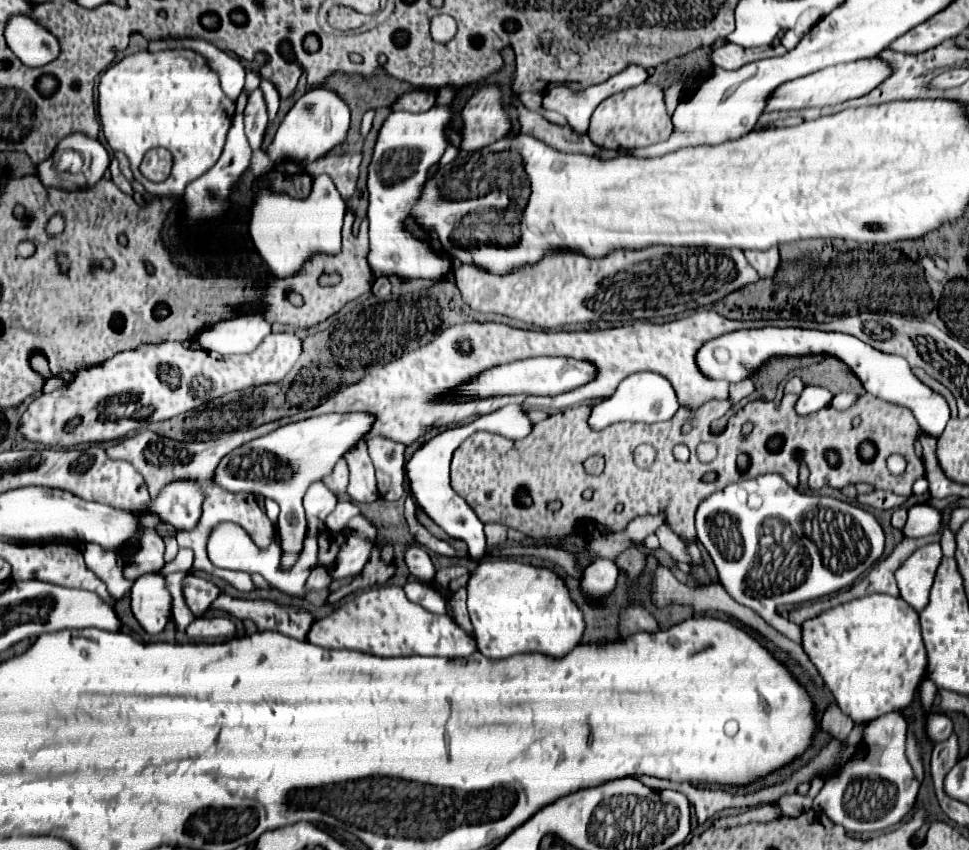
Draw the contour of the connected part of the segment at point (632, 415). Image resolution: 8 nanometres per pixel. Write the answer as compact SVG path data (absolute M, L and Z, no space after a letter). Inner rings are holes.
M633 373L627 379L621 381L621 385L617 387L617 391L609 397L603 399L601 403L597 403L591 411L589 423L595 429L605 429L613 423L619 421L633 421L633 423L659 423L669 419L679 407L679 401L675 397L675 391L671 387L671 383L661 377L659 373Z

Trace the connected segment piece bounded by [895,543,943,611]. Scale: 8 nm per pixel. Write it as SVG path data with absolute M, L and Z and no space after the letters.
M929 543L929 545L921 547L919 551L915 551L895 574L901 597L915 611L921 611L927 605L929 589L933 585L933 577L935 577L935 571L937 571L941 559L943 559L941 545Z

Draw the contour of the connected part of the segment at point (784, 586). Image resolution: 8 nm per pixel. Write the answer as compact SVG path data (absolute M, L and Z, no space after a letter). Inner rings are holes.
M759 475L755 479L747 479L747 481L739 481L739 483L733 483L729 487L725 487L723 491L717 491L715 495L707 497L699 509L697 509L697 515L695 515L695 525L697 525L697 539L703 543L703 547L707 549L707 553L711 555L715 567L717 567L717 575L719 575L719 583L723 585L723 589L739 603L739 605L745 605L749 609L753 609L755 613L759 613L771 627L775 625L777 619L783 619L777 615L777 607L779 605L797 605L797 603L805 603L805 601L813 601L813 599L819 599L819 597L825 597L825 595L831 595L839 589L845 589L845 587L851 587L853 581L863 575L883 553L883 529L881 525L877 523L877 519L869 513L869 511L863 511L861 507L857 505L849 505L845 501L839 501L839 499L833 499L833 497L817 497L817 495L803 495L799 491L795 491L791 485L787 485L787 481L781 477L781 475Z

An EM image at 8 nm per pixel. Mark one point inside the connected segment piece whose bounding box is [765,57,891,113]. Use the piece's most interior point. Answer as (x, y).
(833, 85)

